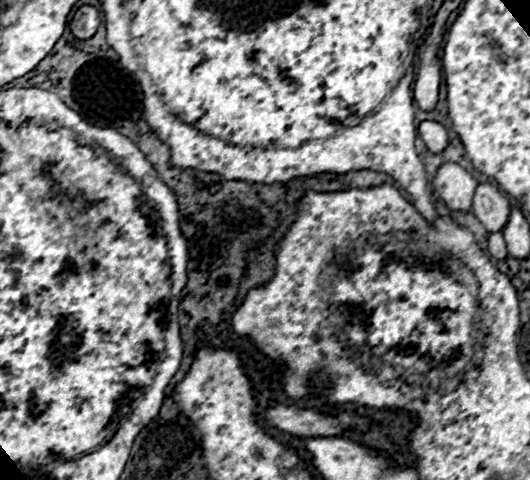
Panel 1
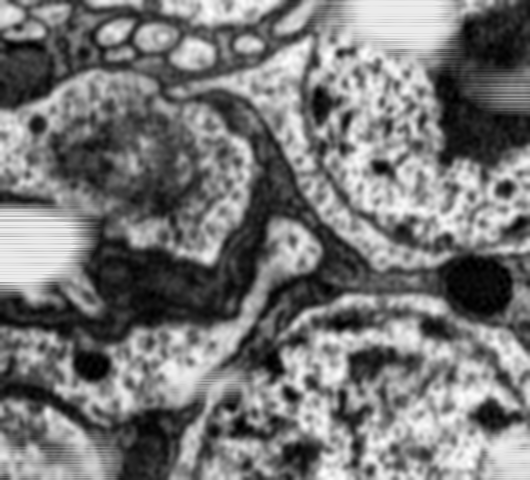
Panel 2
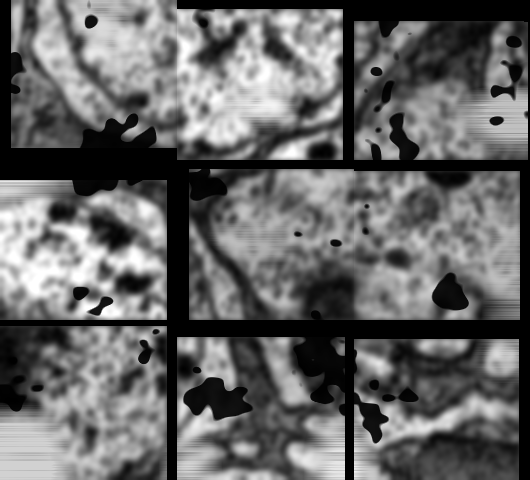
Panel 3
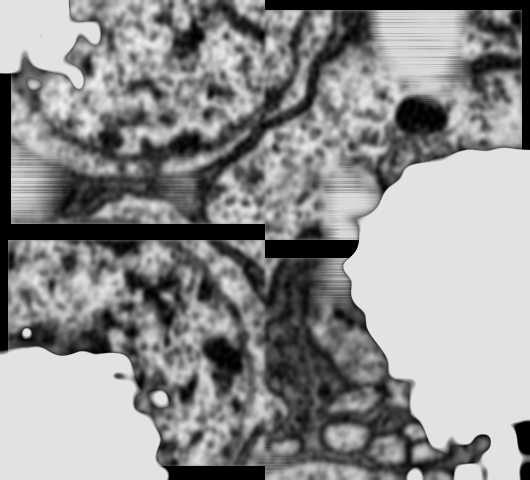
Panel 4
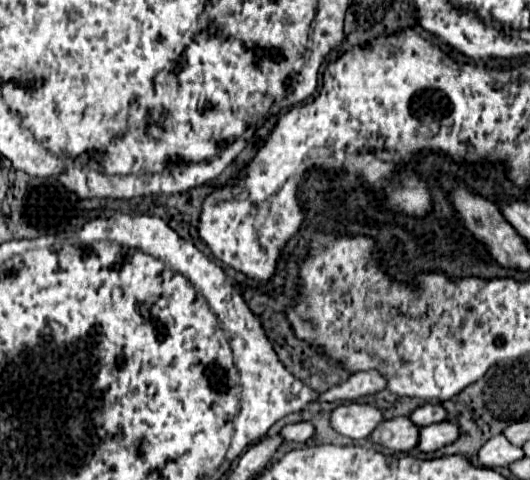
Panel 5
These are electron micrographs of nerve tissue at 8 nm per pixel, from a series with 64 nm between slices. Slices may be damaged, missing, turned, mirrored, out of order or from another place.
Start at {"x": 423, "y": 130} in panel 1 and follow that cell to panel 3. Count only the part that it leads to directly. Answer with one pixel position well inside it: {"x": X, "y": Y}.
{"x": 248, "y": 450}

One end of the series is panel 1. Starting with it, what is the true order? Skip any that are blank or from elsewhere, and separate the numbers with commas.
1, 2, 5, 4, 3

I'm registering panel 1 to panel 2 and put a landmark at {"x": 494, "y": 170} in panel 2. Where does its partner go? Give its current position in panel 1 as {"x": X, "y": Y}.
{"x": 191, "y": 12}

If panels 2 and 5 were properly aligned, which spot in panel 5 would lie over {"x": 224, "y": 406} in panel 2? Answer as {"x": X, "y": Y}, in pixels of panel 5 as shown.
{"x": 295, "y": 72}

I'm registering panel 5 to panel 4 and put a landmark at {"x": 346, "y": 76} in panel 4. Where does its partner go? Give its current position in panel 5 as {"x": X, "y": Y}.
{"x": 355, "y": 67}

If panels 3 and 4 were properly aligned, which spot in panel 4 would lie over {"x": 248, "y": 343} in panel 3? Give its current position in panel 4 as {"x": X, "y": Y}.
{"x": 266, "y": 342}

